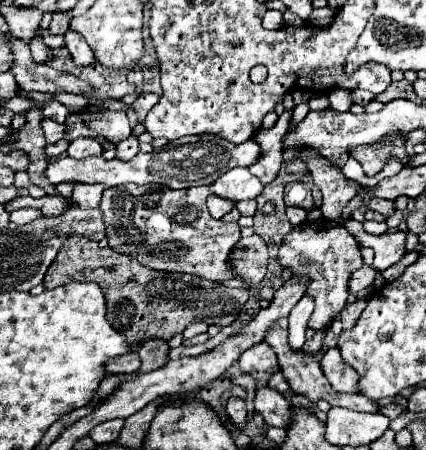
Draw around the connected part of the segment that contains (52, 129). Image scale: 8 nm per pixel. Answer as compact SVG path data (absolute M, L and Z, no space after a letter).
M47 117L41 121L41 127L43 127L43 131L45 131L47 143L57 143L57 141L63 137L63 131L65 131L65 125L55 123L55 121L47 119Z

